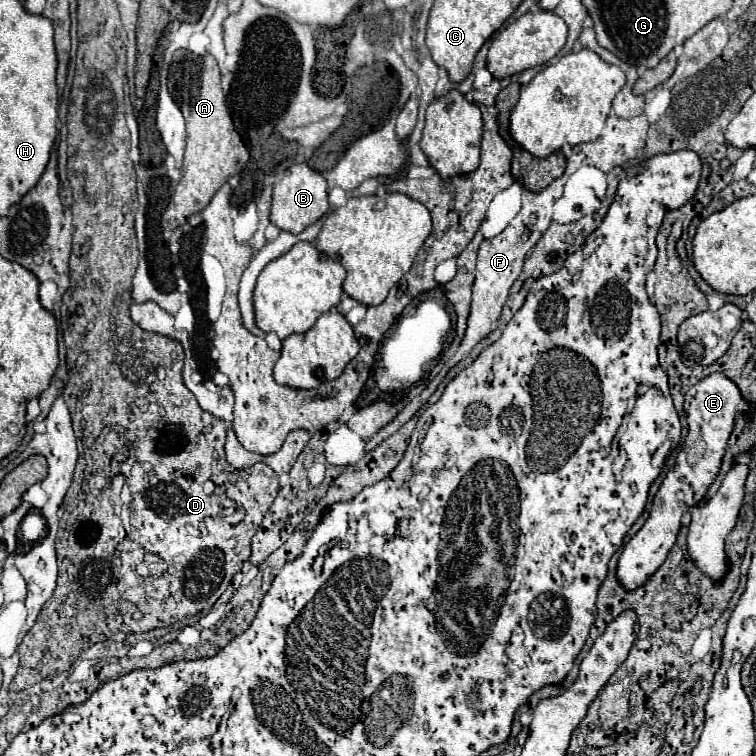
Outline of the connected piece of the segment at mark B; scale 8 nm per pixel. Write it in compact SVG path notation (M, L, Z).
M307 163L295 164L289 167L273 187L271 199L271 223L287 233L301 233L317 219L321 219L329 211L327 201L327 181L321 173L307 167Z

